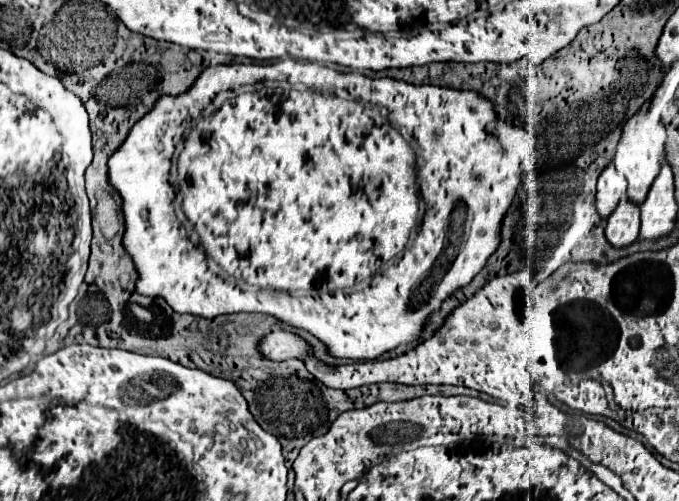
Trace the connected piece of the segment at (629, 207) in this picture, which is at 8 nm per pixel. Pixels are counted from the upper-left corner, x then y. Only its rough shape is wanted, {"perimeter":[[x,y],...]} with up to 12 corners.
{"perimeter":[[623,197],[607,219],[605,237],[615,249],[639,235],[639,207]]}

